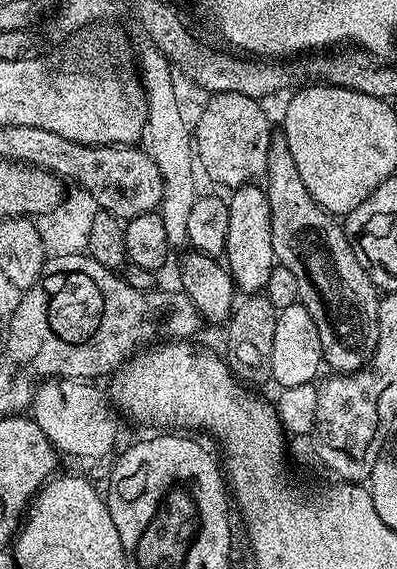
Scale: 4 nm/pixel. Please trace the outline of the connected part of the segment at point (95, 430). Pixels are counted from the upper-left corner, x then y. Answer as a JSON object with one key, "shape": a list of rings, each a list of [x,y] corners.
{"shape":[[[48,378],[31,397],[30,414],[45,436],[61,453],[82,458],[100,458],[116,444],[120,434],[119,413],[111,399],[89,381]]]}

